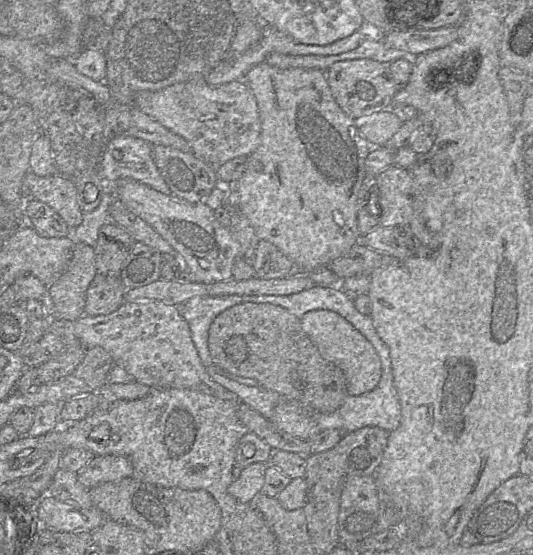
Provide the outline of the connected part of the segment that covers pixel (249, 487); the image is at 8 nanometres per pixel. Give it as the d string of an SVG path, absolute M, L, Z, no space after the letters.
M265 463L245 467L241 476L229 486L228 493L243 504L253 504L254 498L261 493L264 486L266 468Z

